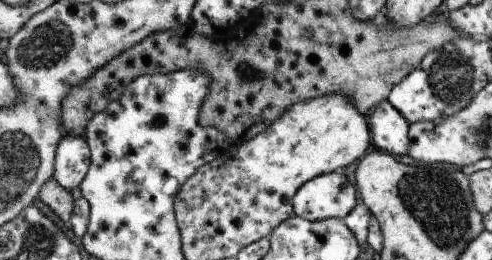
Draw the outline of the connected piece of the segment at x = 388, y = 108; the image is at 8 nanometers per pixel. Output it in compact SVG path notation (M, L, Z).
M382 101L367 119L375 150L400 156L407 154L410 124L390 101Z

